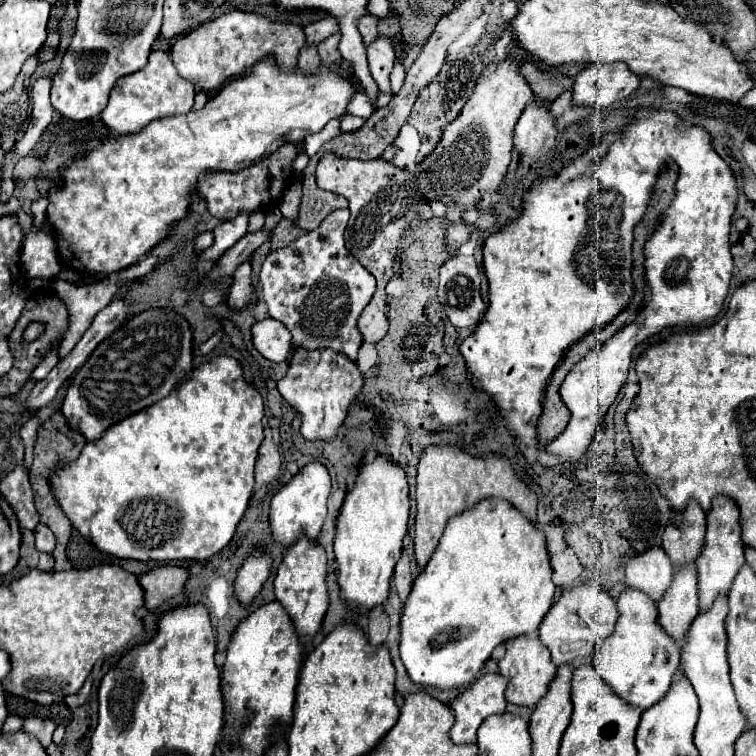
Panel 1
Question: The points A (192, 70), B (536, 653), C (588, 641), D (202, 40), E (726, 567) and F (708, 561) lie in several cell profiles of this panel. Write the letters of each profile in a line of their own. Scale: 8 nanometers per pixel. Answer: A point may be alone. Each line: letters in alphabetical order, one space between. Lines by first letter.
A D
B
C
E F

